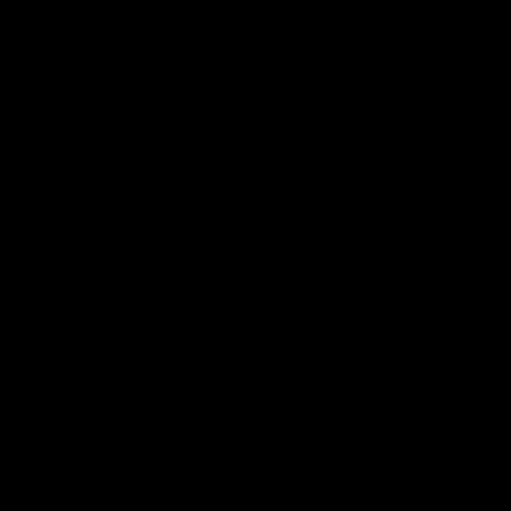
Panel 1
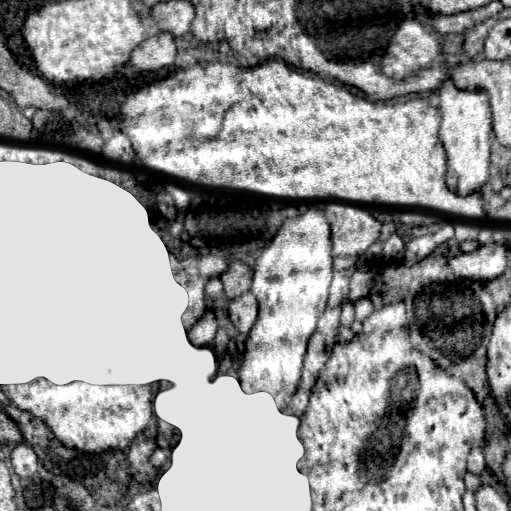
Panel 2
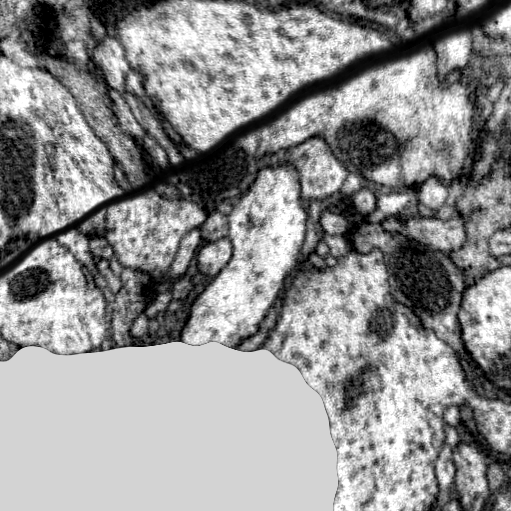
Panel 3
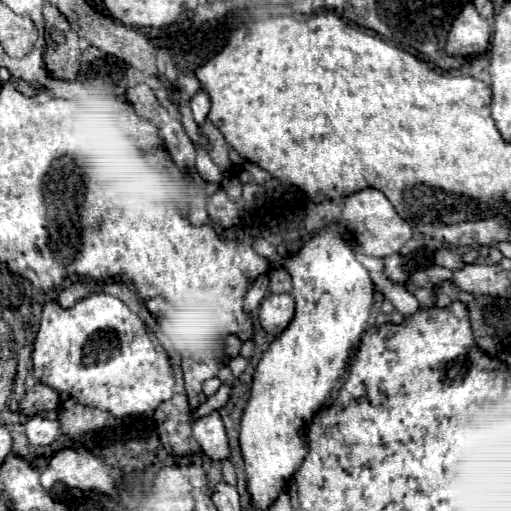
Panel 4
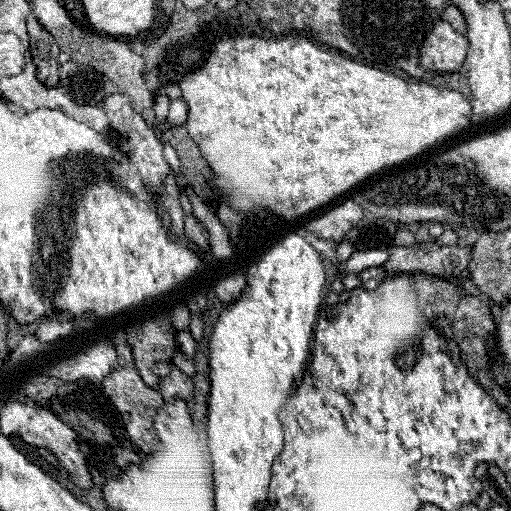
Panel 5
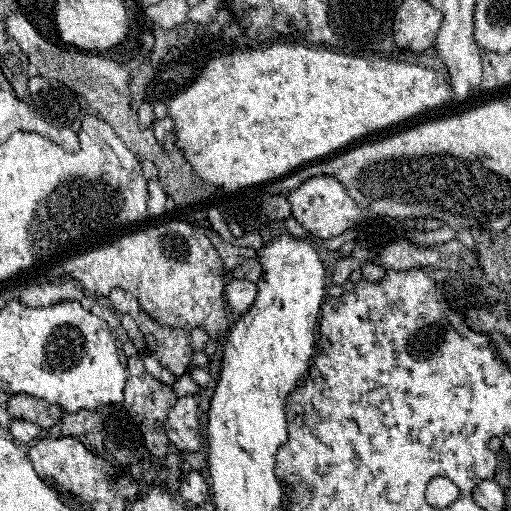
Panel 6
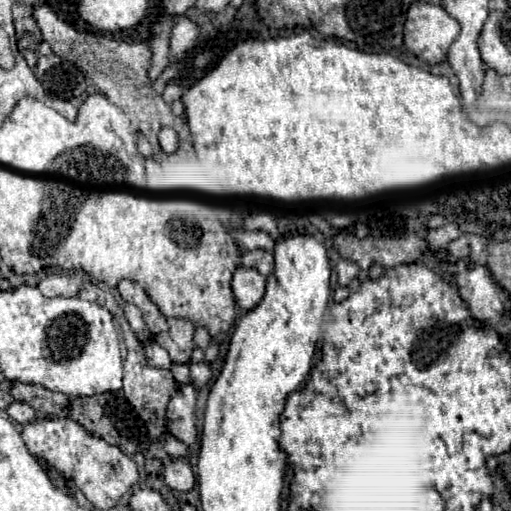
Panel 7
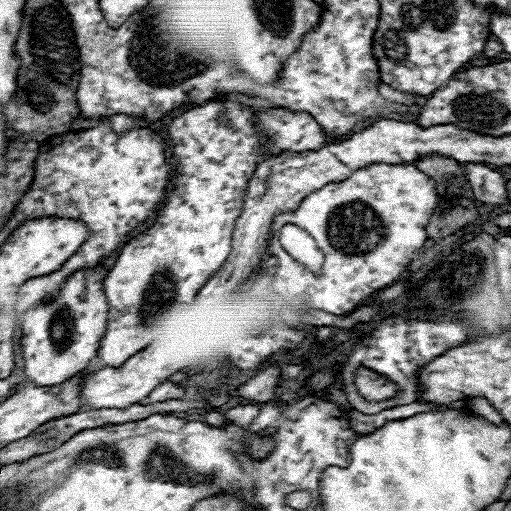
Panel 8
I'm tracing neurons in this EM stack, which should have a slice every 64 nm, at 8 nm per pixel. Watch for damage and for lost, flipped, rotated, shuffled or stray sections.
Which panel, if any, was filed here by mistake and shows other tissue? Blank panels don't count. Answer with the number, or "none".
8

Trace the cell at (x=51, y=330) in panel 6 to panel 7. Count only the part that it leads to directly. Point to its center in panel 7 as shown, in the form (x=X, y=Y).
(x=67, y=346)

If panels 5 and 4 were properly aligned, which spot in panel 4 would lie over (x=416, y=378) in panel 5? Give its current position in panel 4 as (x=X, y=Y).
(x=465, y=388)

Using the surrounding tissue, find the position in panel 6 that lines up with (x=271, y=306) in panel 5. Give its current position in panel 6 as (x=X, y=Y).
(x=279, y=306)

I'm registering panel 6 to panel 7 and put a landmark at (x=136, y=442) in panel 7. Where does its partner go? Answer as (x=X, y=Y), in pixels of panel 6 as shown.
(x=142, y=451)

